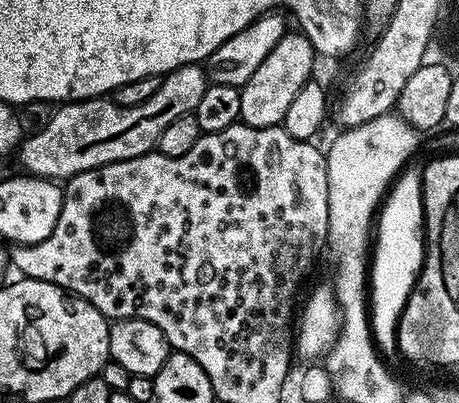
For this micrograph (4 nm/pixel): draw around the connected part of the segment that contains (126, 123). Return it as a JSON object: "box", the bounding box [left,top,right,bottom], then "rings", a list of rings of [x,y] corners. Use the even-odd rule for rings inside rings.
{"box":[18,64,209,182],"rings":[[[187,64],[175,68],[161,79],[158,91],[146,102],[138,102],[138,106],[118,106],[111,98],[93,98],[91,100],[73,100],[59,105],[60,108],[52,116],[52,121],[41,132],[33,136],[25,135],[18,145],[20,164],[29,176],[38,176],[53,182],[67,181],[69,176],[76,176],[86,170],[94,170],[98,166],[106,166],[110,162],[129,160],[145,156],[159,145],[162,130],[174,122],[174,118],[182,118],[195,113],[202,94],[209,86],[208,73],[200,64]]]}

